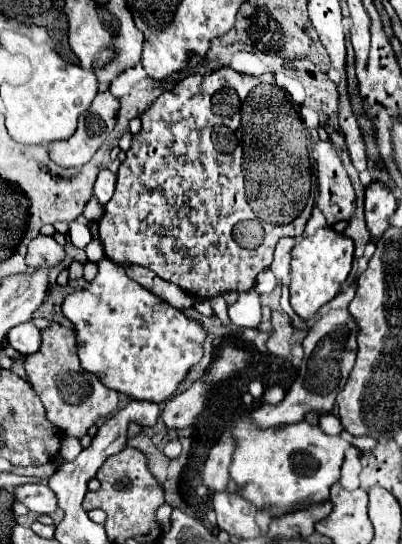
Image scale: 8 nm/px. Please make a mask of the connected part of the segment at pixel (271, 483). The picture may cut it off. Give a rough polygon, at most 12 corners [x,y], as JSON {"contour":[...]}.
{"contour":[[233,421],[229,475],[273,519],[329,499],[341,437]]}

